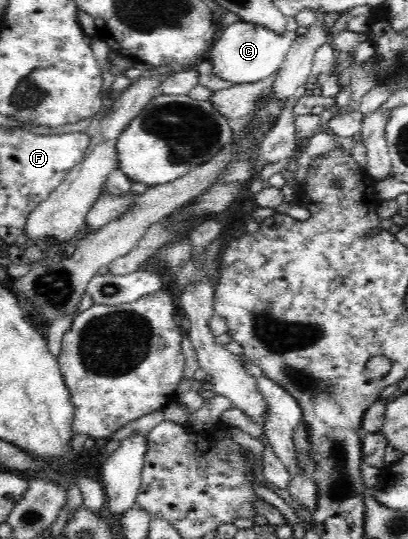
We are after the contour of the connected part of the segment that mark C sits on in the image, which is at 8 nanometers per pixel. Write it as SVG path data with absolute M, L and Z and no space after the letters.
M240 18L222 28L222 36L210 48L205 59L213 64L212 72L235 85L255 83L274 74L285 60L292 42L298 37L295 31L286 30L280 35L270 31L266 25L248 23Z

